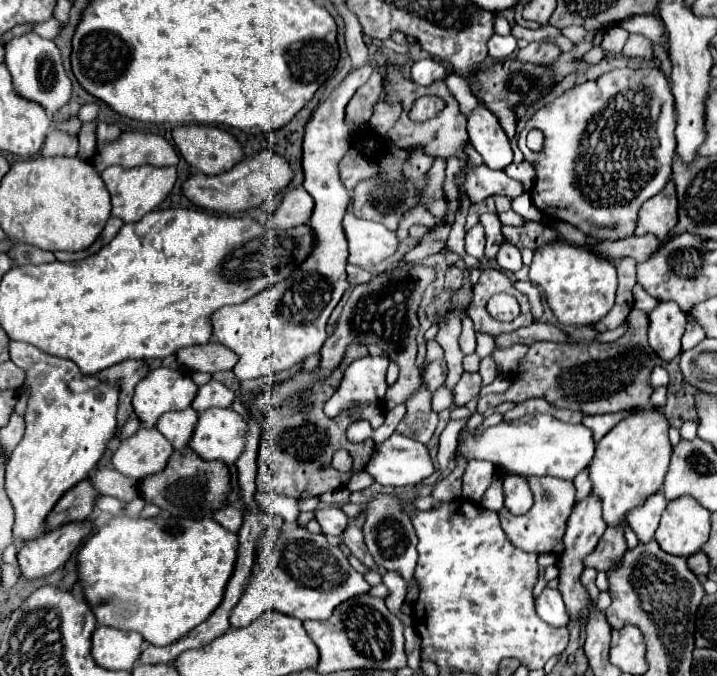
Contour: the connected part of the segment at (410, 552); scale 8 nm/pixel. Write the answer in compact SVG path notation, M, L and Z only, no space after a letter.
M377 495L371 503L367 503L367 513L369 517L363 525L363 535L373 559L377 561L377 565L385 567L387 571L397 571L407 583L411 583L417 565L417 537L409 517L401 511L399 501L391 495Z

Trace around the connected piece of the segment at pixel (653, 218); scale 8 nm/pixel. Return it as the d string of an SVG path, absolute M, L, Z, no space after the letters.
M669 181L669 185L661 193L657 193L657 197L651 197L641 207L637 235L651 233L657 239L665 239L675 225L677 225L677 193L675 185Z

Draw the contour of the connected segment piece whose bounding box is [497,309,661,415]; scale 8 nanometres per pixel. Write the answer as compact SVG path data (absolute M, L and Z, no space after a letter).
M633 309L629 313L629 331L613 343L553 343L535 341L527 355L519 361L517 371L511 377L511 385L505 393L497 395L497 403L525 399L545 399L559 409L575 409L583 415L615 413L623 409L641 409L649 405L653 389L649 387L649 375L661 359L647 343L647 315Z

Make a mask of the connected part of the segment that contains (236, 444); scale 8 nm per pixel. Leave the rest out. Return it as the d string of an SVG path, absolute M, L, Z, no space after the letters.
M205 409L199 413L189 447L205 459L235 463L243 451L247 421L233 409Z

